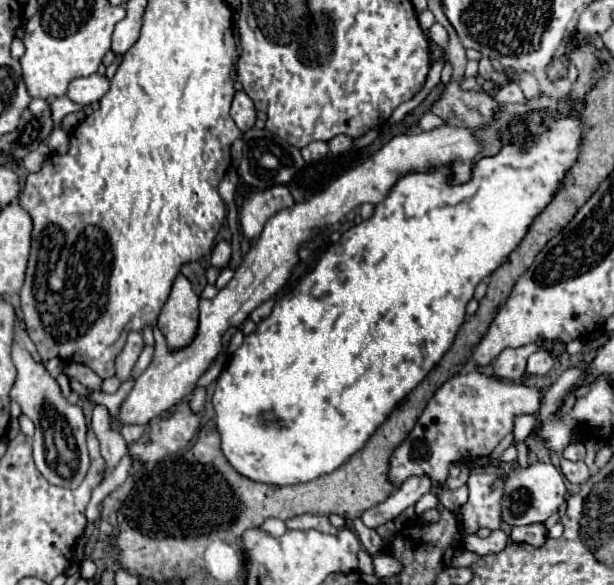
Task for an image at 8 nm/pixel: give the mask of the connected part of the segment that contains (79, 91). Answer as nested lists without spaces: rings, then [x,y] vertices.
[[[92,74],[86,78],[74,78],[68,86],[66,96],[80,104],[80,106],[88,106],[92,102],[98,102],[110,88],[110,82],[106,80],[106,76],[102,74]]]

